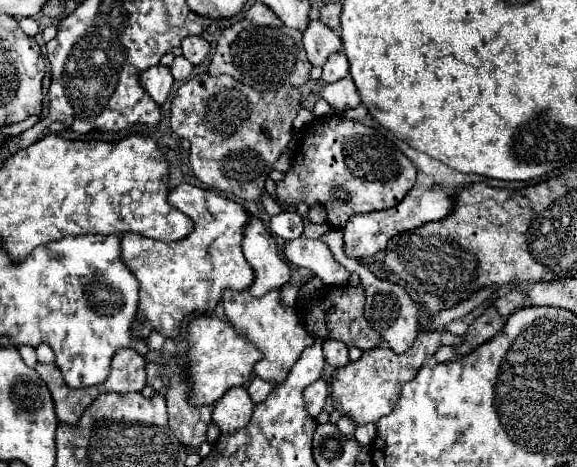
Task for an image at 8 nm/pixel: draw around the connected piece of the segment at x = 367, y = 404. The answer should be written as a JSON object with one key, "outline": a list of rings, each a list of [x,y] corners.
{"outline":[[[422,331],[416,339],[416,343],[408,349],[408,353],[396,355],[388,347],[374,347],[366,353],[362,353],[360,361],[348,363],[342,369],[336,369],[332,377],[332,401],[340,415],[348,415],[354,419],[356,425],[376,423],[380,417],[386,417],[400,395],[400,389],[406,381],[414,379],[420,367],[426,365],[426,361],[438,351],[442,345],[458,347],[462,343],[462,337],[456,337],[448,331]]]}

